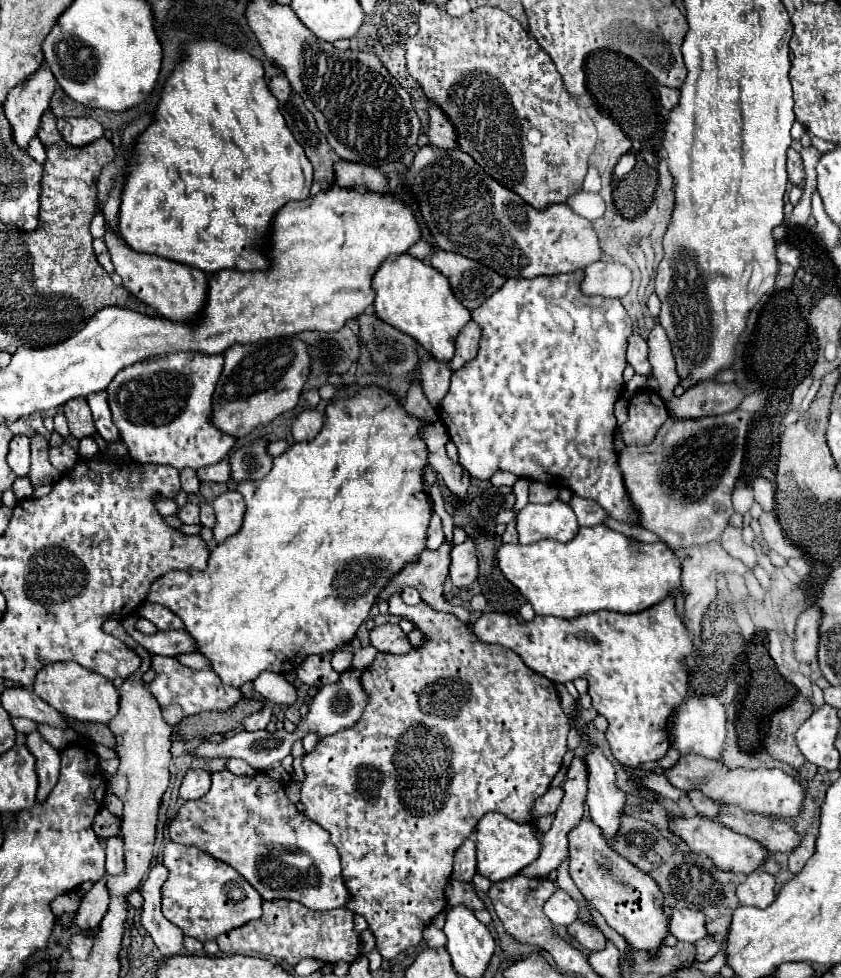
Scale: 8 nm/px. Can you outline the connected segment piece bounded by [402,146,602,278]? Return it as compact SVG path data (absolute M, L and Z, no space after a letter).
M424 146L418 150L412 166L408 166L402 184L414 194L422 218L434 238L434 244L442 250L458 252L476 262L486 264L496 270L500 276L514 278L534 278L542 274L562 274L586 268L588 264L602 258L602 248L598 242L598 234L592 224L574 214L568 204L554 204L548 210L536 210L526 204L518 194L500 186L494 178L490 178L466 152L462 150L442 150L436 146Z

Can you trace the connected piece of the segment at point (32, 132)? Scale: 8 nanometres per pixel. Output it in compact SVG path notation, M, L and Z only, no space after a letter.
M42 64L40 72L34 72L30 80L24 80L22 84L14 86L8 92L8 98L4 102L6 118L10 120L14 140L18 146L26 148L30 138L36 136L40 128L40 118L50 106L50 98L54 94L56 80L48 68L48 64Z

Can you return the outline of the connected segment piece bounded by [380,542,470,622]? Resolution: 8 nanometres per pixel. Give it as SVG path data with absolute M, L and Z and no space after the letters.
M444 542L438 550L428 550L428 548L422 550L414 564L408 564L406 570L398 572L398 576L394 576L394 580L390 580L390 588L382 590L380 598L388 600L390 594L404 590L406 586L414 586L430 608L442 610L442 612L452 612L462 622L468 622L470 612L464 606L448 604L442 596L442 584L448 576L448 566L450 566L450 550L452 550L452 546L448 542Z

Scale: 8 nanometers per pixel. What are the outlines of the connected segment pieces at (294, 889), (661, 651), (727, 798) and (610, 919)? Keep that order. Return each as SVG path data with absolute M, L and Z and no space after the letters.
M230 770L212 774L212 788L206 796L198 800L184 802L170 826L170 840L178 844L192 844L210 856L230 864L236 868L258 892L264 900L286 898L296 900L312 910L334 910L342 908L350 900L350 892L340 874L340 854L332 846L330 836L324 828L308 820L304 814L296 810L296 806L286 798L284 784L272 780L266 772L260 772L254 778L236 776Z
M672 598L638 614L601 610L574 620L534 616L530 622L520 622L512 614L484 612L472 630L486 644L512 648L534 672L554 684L574 678L588 680L592 708L608 720L606 740L614 758L624 766L638 768L668 752L668 718L688 694L686 658L694 652L692 638L678 618Z
M686 754L680 758L680 762L666 770L668 780L672 786L692 792L700 790L708 798L720 802L720 804L736 804L746 812L756 812L768 818L782 818L790 820L796 818L802 810L806 792L804 786L790 774L782 770L768 770L768 768L756 768L756 770L746 770L746 768L734 768L728 770L720 760L708 760L704 756L696 754Z
M582 820L568 834L570 840L570 878L582 892L582 896L596 908L606 924L614 928L634 950L644 950L648 954L658 952L664 944L668 932L668 916L662 910L664 896L658 884L624 856L614 852L602 838L602 832L594 822Z

